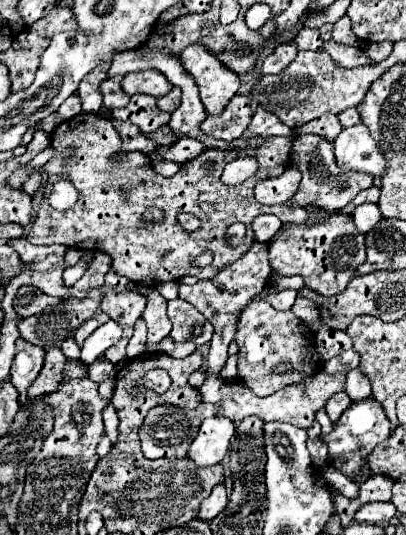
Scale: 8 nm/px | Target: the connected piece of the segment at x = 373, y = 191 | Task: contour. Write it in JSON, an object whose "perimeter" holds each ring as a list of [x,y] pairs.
{"perimeter":[[[371,186],[367,190],[361,190],[341,212],[343,214],[353,214],[353,210],[359,206],[359,204],[365,204],[365,202],[377,202],[379,200],[379,186]]]}

